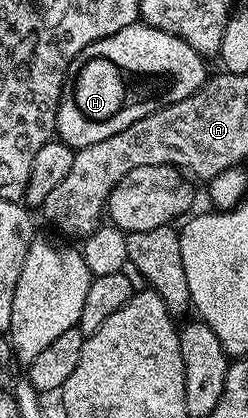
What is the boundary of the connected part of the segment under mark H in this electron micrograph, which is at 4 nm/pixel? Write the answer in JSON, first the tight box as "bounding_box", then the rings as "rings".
{"bounding_box":[56,22,206,150],"rings":[[[144,22],[127,26],[99,42],[91,42],[65,72],[65,85],[57,107],[56,139],[74,150],[86,148],[95,142],[103,142],[103,138],[111,138],[111,134],[119,134],[119,130],[127,130],[131,122],[139,122],[139,118],[147,118],[147,114],[155,110],[191,98],[191,94],[206,82],[205,64],[206,57],[197,52],[195,46]]]}

